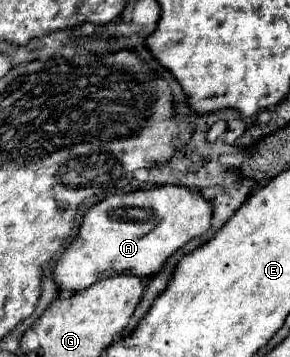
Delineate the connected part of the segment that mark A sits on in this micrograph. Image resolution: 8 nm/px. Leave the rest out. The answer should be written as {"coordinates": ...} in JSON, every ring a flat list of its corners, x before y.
{"coordinates":[[165,184,105,198,85,214,77,238,55,266,55,282,61,290,81,292,113,274,155,276,173,252,209,230,211,216,211,202,187,186]]}

